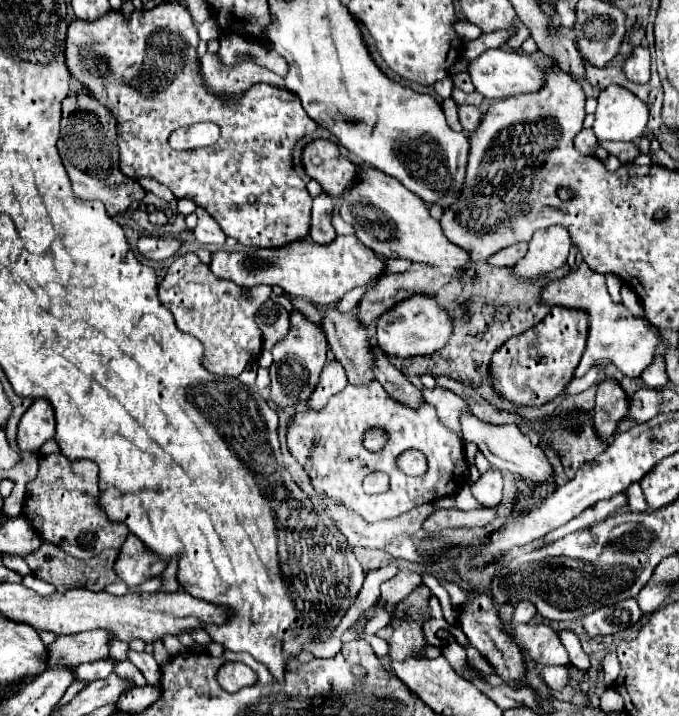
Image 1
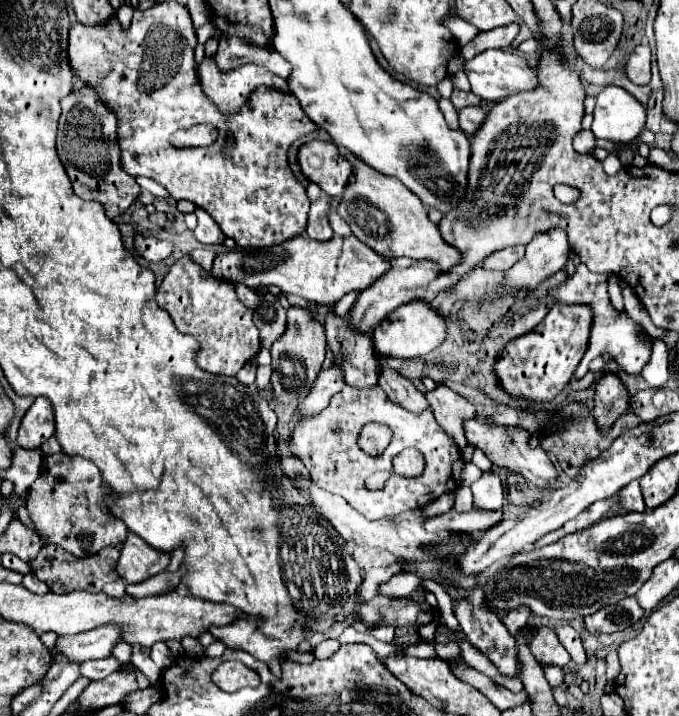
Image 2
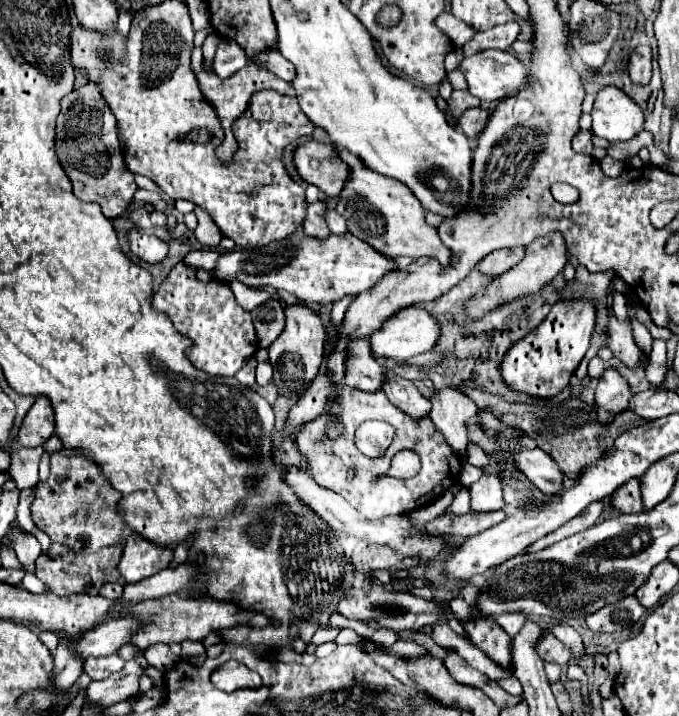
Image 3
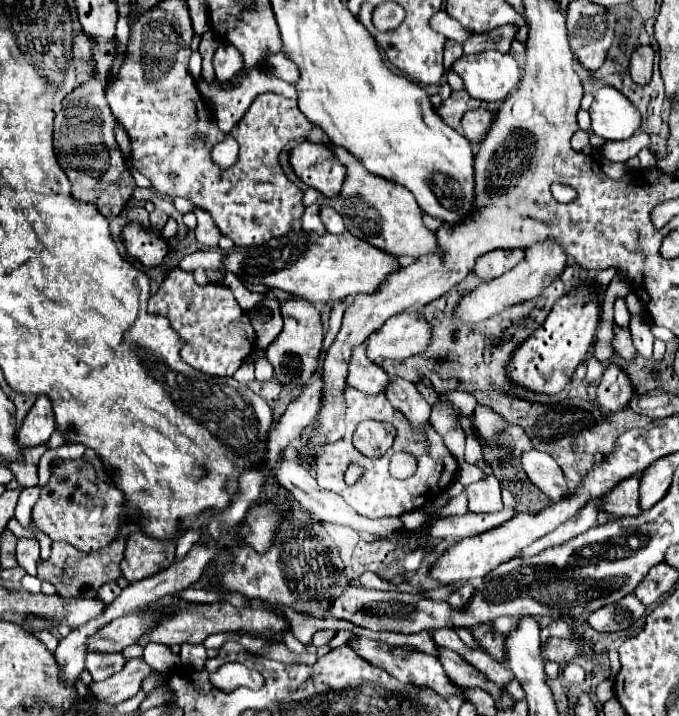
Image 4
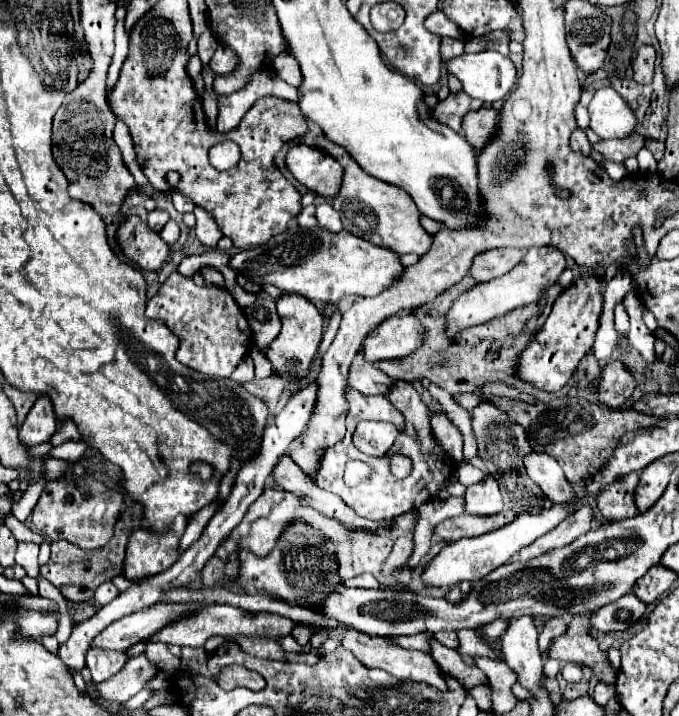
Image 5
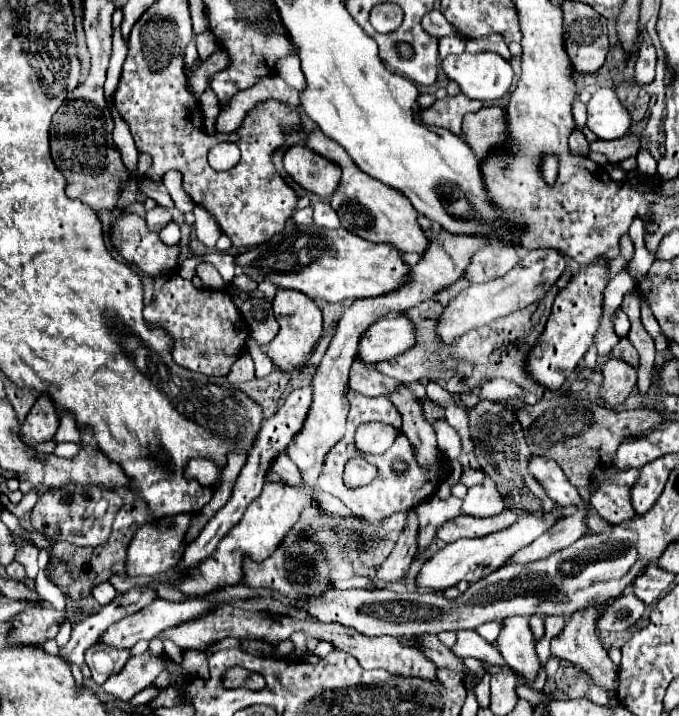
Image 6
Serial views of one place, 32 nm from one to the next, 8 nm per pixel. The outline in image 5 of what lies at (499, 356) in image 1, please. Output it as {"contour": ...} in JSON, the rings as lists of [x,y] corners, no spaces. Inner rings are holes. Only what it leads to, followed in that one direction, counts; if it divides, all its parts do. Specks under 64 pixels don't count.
{"contour":[[[590,270],[582,274],[568,290],[564,290],[562,296],[556,298],[544,326],[520,352],[516,362],[516,376],[544,392],[562,390],[576,372],[580,360],[588,354],[588,350],[594,344],[600,312],[602,312],[602,284],[600,280],[596,280],[596,270]]]}

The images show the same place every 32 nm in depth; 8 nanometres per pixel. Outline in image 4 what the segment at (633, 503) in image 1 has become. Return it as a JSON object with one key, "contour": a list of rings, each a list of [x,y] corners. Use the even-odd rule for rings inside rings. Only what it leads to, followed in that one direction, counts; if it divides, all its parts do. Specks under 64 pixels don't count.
{"contour":[[[632,476],[632,480],[624,480],[624,484],[618,484],[612,488],[608,496],[602,500],[604,508],[608,514],[614,516],[636,516],[642,508],[638,502],[638,478]]]}

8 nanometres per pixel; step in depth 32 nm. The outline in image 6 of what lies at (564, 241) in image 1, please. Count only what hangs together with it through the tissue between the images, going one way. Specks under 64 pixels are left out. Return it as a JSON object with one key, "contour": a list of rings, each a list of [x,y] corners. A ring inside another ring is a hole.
{"contour":[[[538,248],[538,250],[530,250],[520,264],[516,264],[506,276],[490,280],[486,284],[472,284],[466,290],[462,290],[444,310],[444,314],[440,316],[440,324],[438,324],[438,336],[442,338],[444,344],[454,344],[464,332],[472,330],[472,328],[480,328],[486,326],[490,322],[494,322],[496,318],[508,316],[518,308],[526,308],[538,300],[544,298],[544,294],[548,292],[550,286],[556,284],[556,280],[562,276],[566,268],[564,256],[554,250],[554,248]]]}

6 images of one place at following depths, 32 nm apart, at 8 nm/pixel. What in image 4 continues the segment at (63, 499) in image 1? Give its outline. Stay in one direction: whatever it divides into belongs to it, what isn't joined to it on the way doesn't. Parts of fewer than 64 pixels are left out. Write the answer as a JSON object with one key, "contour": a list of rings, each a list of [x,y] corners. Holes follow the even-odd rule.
{"contour":[[[56,458],[56,464],[52,466],[56,468],[52,468],[52,476],[48,484],[40,490],[40,496],[32,508],[34,526],[48,534],[54,542],[68,542],[82,552],[96,552],[114,542],[124,522],[122,492],[114,488],[108,480],[104,480],[104,476],[100,476],[98,470],[82,458]]]}

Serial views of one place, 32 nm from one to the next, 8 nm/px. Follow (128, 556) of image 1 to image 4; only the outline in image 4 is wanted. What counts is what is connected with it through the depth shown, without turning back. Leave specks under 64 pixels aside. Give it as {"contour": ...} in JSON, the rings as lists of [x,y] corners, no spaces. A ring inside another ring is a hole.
{"contour":[[[130,532],[124,558],[120,562],[120,572],[128,582],[136,582],[148,578],[174,562],[174,542],[172,544],[156,544],[156,540],[148,540],[142,532]]]}

